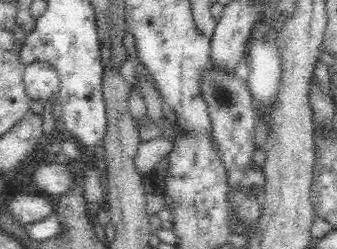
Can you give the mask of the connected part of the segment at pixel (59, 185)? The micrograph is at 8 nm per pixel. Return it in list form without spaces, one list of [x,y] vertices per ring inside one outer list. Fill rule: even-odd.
[[[44,163],[31,169],[31,184],[49,197],[64,196],[73,185],[73,172],[65,163]]]

